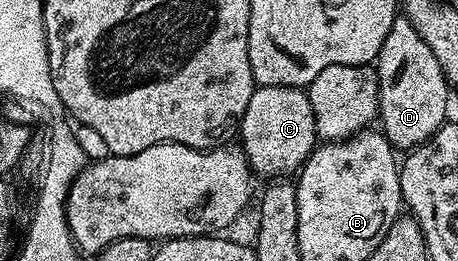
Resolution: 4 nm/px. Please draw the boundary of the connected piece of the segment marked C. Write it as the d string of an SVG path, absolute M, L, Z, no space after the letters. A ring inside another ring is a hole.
M256 86L253 97L249 97L249 105L237 135L243 138L241 146L256 176L287 177L290 171L291 174L298 172L317 146L313 105L309 105L306 90L297 87Z

